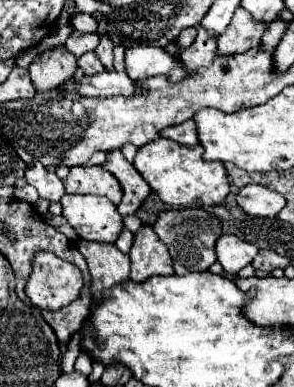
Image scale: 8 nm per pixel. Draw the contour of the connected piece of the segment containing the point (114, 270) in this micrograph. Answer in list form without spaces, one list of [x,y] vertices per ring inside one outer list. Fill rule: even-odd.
[[[78,240],[78,250],[88,262],[88,268],[92,274],[90,292],[96,302],[102,300],[104,290],[128,280],[130,260],[114,244]]]

